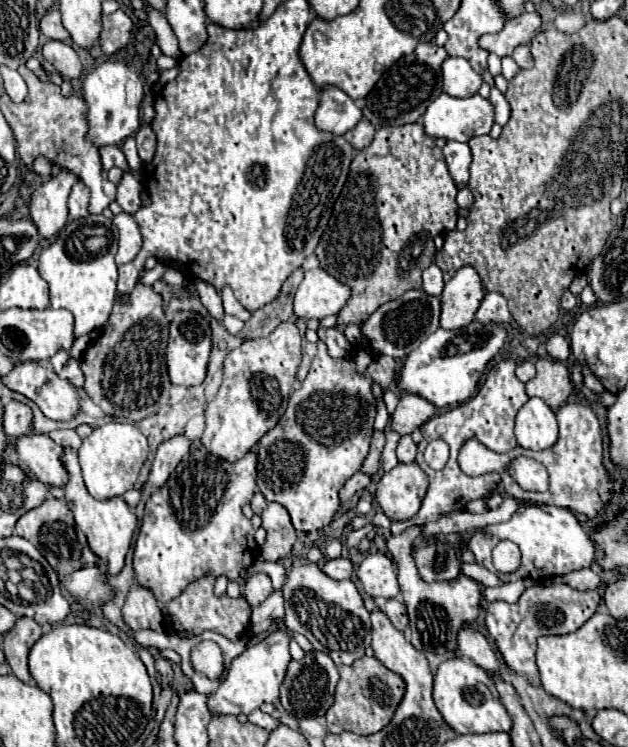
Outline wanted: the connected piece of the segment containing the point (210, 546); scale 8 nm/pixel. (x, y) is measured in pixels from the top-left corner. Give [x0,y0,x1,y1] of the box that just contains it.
[133,441,259,603]

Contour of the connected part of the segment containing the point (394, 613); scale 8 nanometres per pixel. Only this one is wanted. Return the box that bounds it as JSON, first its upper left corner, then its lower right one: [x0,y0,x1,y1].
[383,599,409,631]

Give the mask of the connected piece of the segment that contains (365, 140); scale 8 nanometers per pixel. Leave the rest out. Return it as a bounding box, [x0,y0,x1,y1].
[345,121,375,151]

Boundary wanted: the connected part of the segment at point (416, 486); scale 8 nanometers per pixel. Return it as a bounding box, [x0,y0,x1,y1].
[375,463,425,521]

